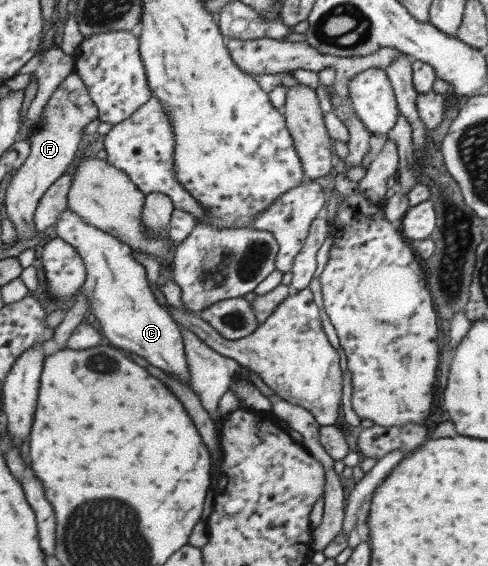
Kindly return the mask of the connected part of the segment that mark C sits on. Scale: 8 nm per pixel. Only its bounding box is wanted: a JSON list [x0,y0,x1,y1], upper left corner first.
[54,208,190,387]

